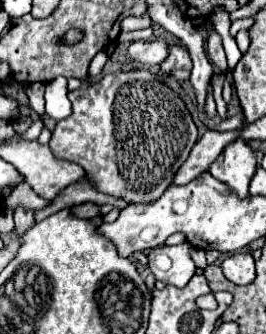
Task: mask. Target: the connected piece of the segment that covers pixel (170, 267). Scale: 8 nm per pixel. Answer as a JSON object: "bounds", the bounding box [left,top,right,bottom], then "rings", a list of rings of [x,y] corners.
{"bounds":[148,242,194,288],"rings":[[[182,242],[178,246],[158,246],[148,254],[148,270],[156,280],[184,288],[194,276],[194,262],[190,258],[190,244]]]}

